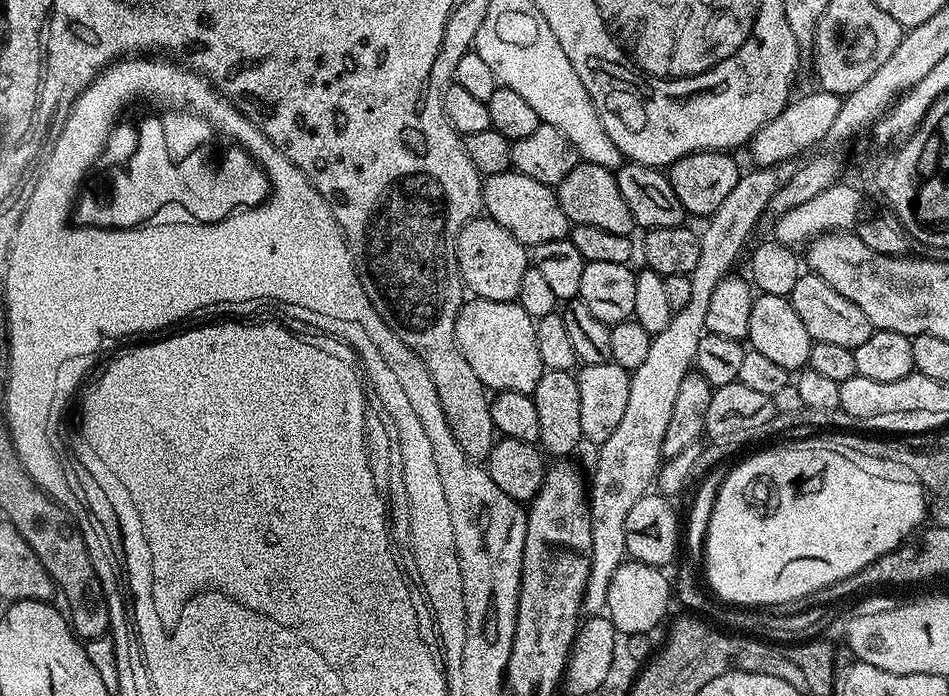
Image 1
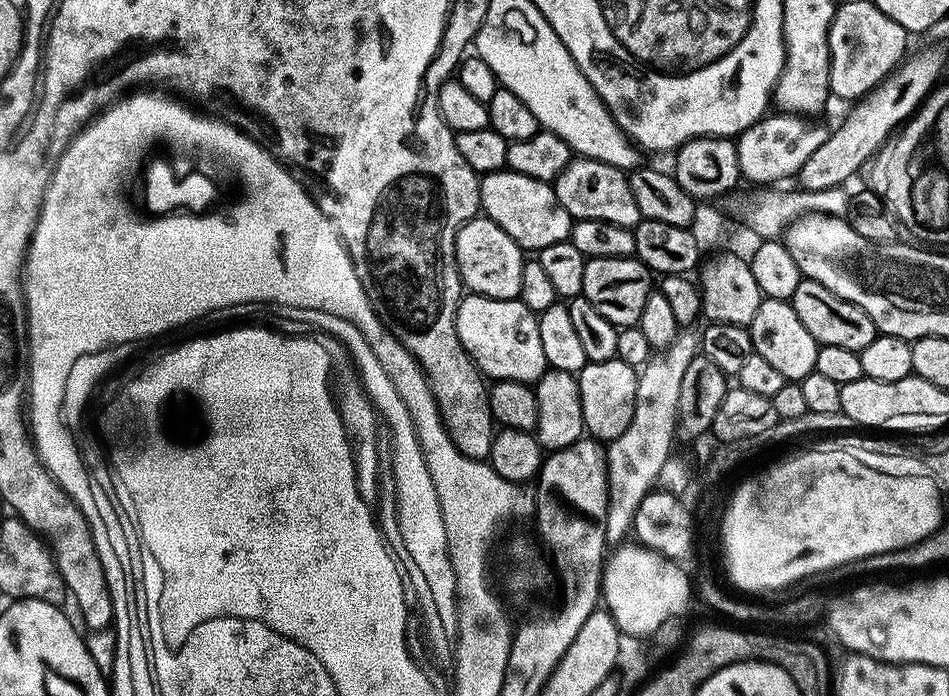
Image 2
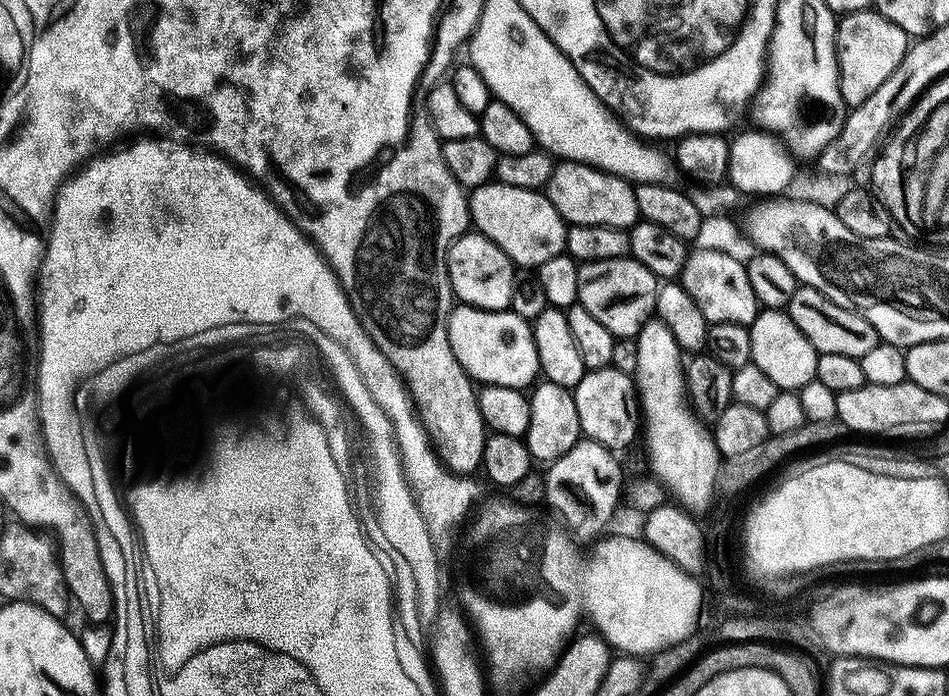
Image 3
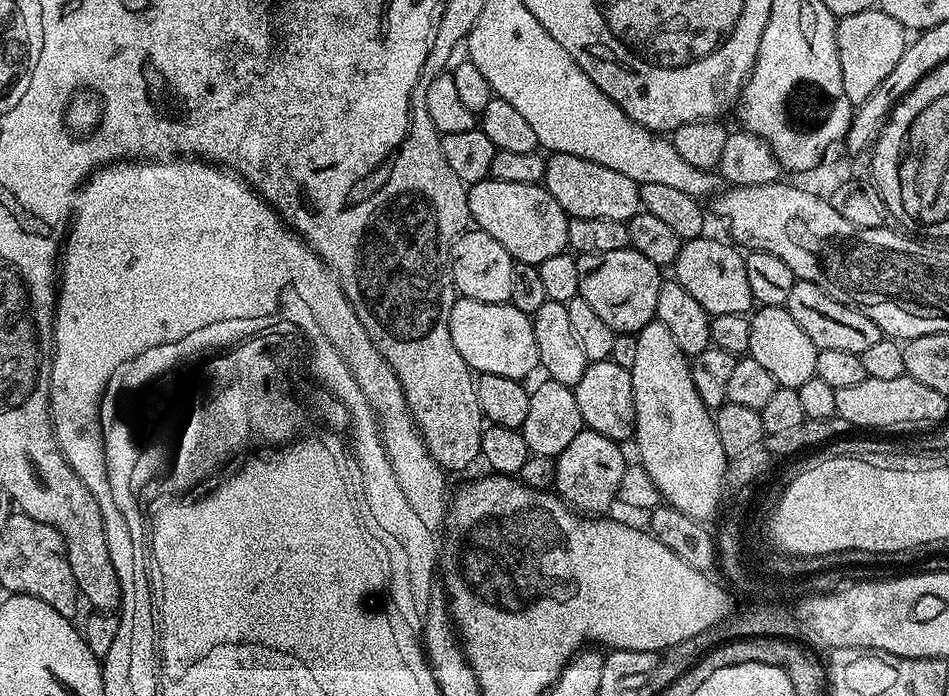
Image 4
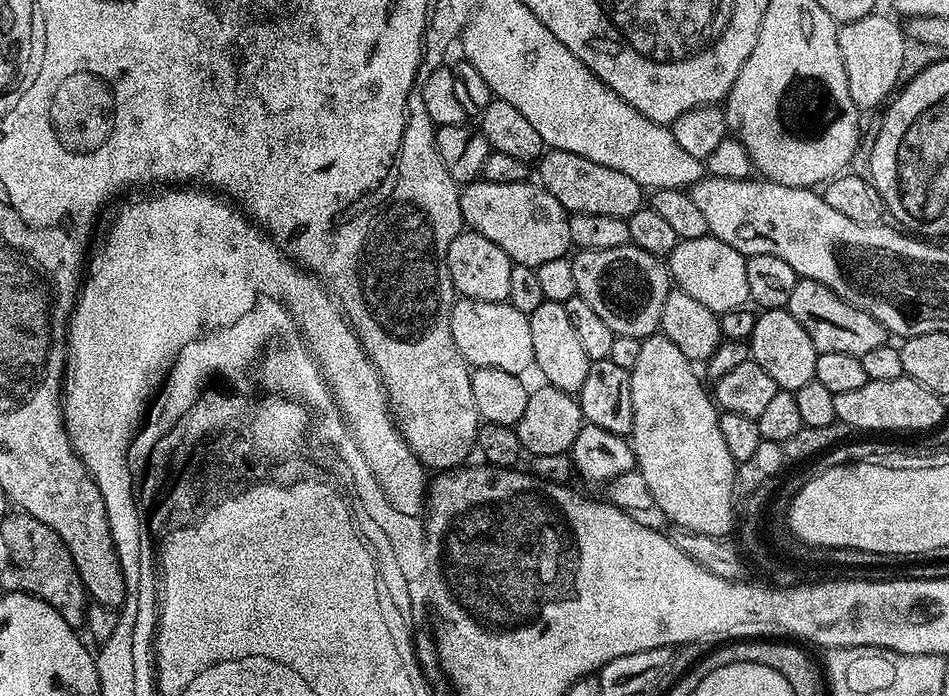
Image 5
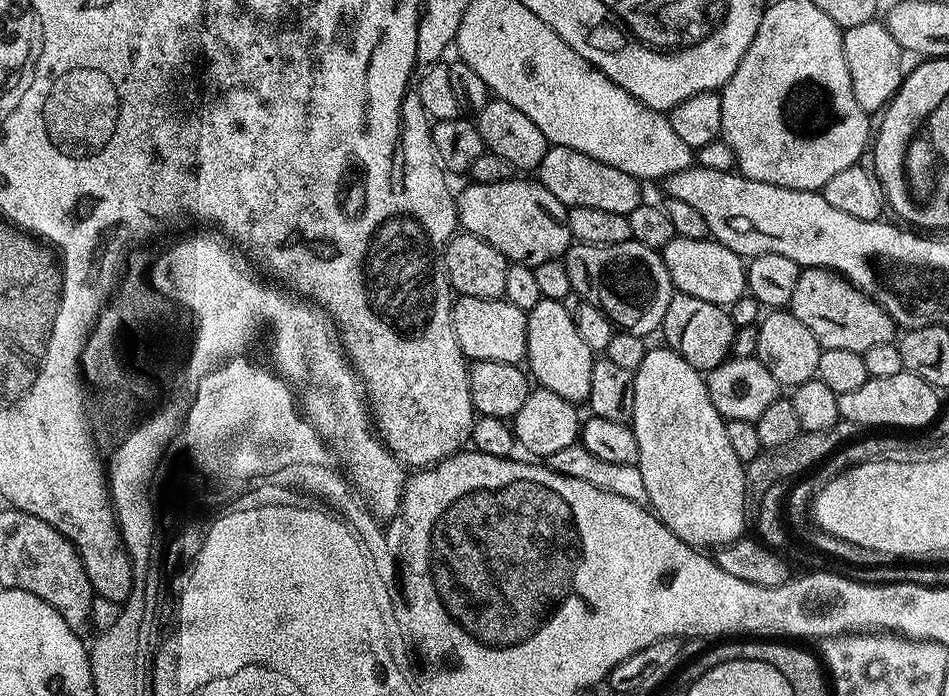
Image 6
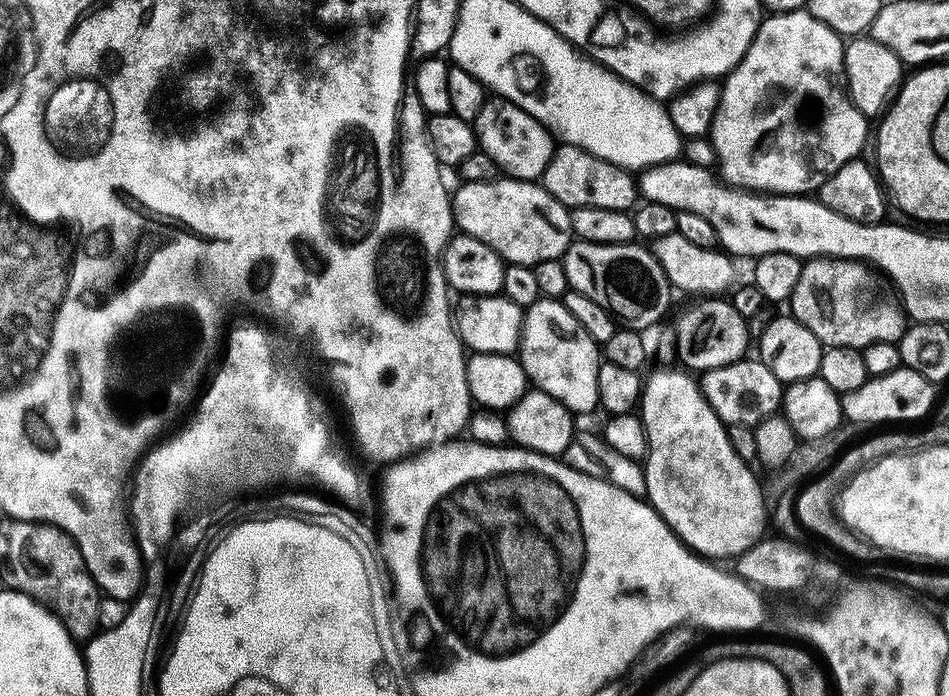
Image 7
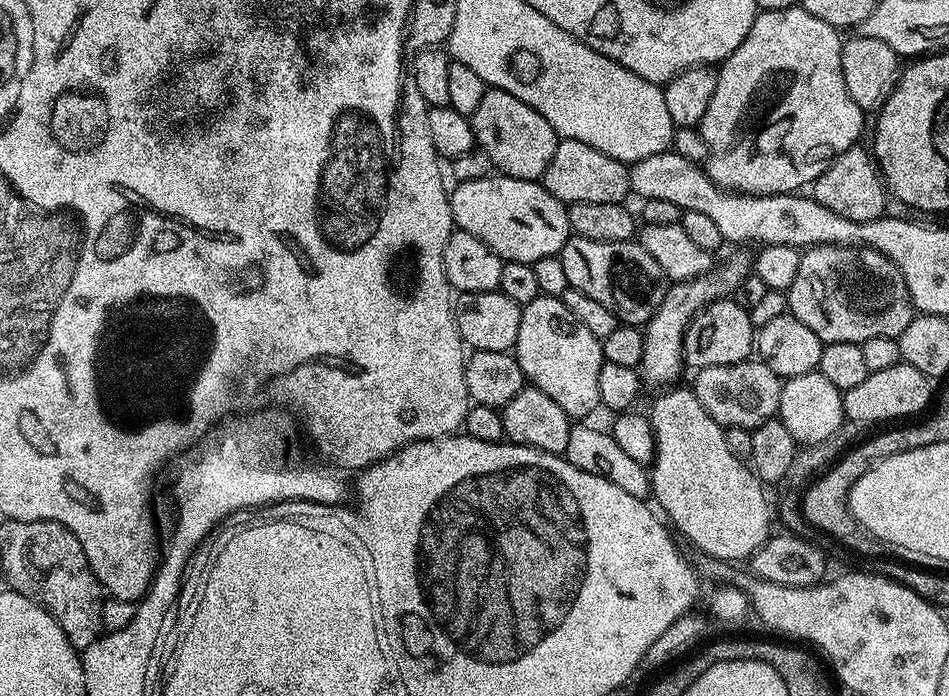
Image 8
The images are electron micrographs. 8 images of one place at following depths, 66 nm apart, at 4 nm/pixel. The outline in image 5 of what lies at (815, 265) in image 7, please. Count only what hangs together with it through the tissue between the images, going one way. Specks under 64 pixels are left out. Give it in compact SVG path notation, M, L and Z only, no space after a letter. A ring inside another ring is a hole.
M797 279L786 305L788 313L810 334L817 353L837 352L861 356L866 350L874 350L886 342L886 330L869 314L847 304L841 296L835 296L825 284L813 280Z

